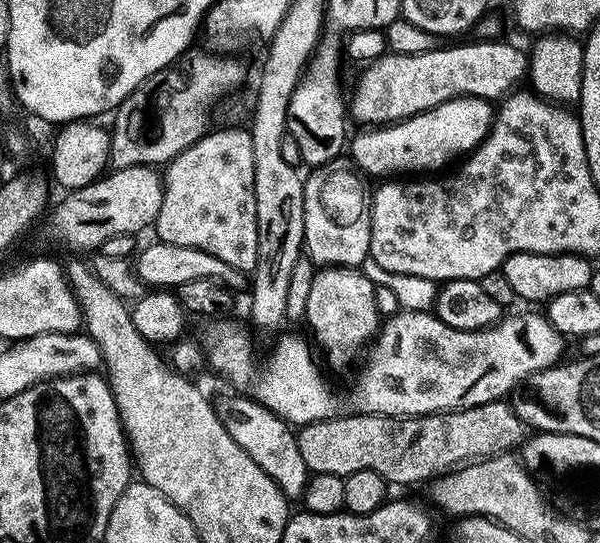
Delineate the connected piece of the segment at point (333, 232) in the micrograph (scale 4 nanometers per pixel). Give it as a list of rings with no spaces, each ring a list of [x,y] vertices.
[[[335,163],[320,165],[313,170],[314,174],[306,177],[304,191],[304,227],[306,228],[305,256],[310,257],[315,266],[337,267],[339,269],[357,269],[370,259],[372,235],[370,227],[371,194],[366,194],[367,182],[361,172],[355,171],[349,164]]]

